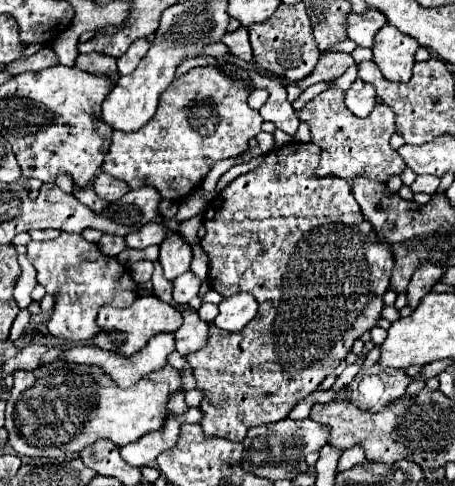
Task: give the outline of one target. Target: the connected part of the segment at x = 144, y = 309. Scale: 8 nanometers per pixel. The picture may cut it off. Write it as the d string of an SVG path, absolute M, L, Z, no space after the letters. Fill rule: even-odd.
M139 296L131 306L127 308L113 308L113 306L103 306L99 310L99 328L105 334L99 334L99 338L93 340L95 346L121 354L125 358L131 358L133 354L137 354L139 350L143 350L147 346L147 342L161 332L173 332L181 326L183 316L177 308L173 308L167 302L157 300L157 296Z

